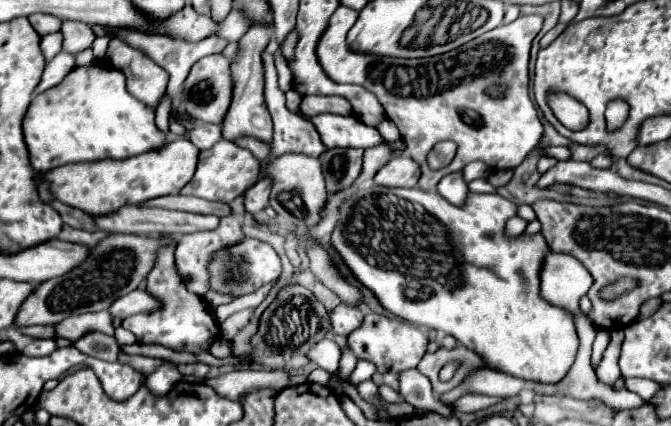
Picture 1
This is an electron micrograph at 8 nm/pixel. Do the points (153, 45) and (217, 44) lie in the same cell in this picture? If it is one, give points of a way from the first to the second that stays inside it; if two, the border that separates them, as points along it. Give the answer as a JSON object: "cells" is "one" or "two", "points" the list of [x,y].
{"cells":"one","points":[[154,46]]}

